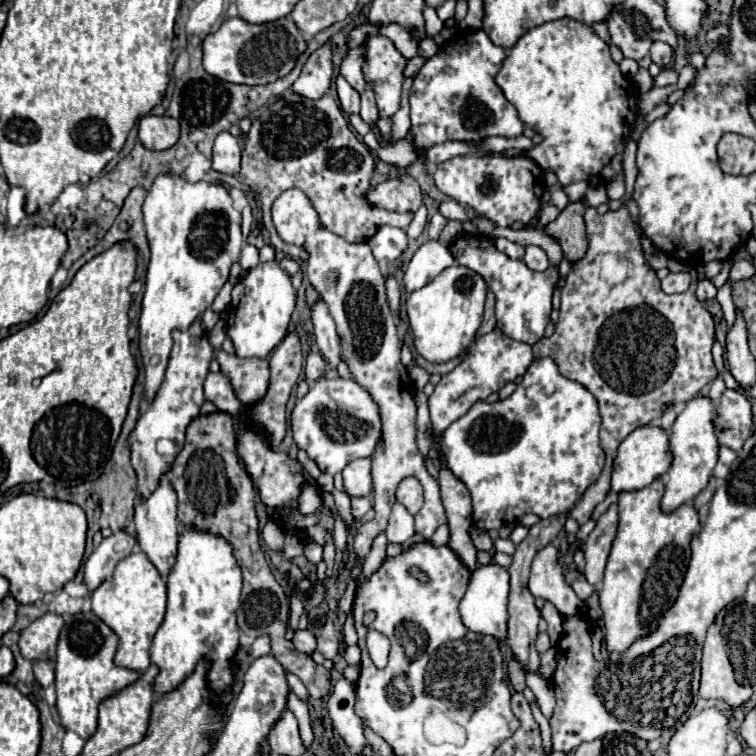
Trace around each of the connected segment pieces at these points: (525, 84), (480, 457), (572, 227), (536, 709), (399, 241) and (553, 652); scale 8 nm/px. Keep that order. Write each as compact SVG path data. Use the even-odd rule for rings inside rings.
M560 18L532 28L512 46L496 76L496 84L506 100L518 110L520 120L542 136L542 142L532 146L526 156L544 172L554 172L562 186L572 182L588 182L592 188L606 186L624 172L624 148L638 116L638 94L612 60L608 44L592 30L592 26L572 18Z
M552 358L534 360L518 388L506 400L498 400L496 404L488 404L484 400L476 402L440 438L448 468L468 486L472 494L474 526L480 530L498 530L504 524L516 526L524 514L550 518L570 512L582 494L598 480L604 468L604 450L600 448L598 438L600 424L602 418L594 394L580 382L562 376Z
M584 200L570 202L554 222L544 226L544 230L550 232L550 236L554 236L560 242L564 256L572 262L580 260L588 248L586 228L584 228L584 218L582 218L584 210L586 210Z
M536 700L530 704L530 708L532 708L532 714L534 714L536 722L540 724L540 730L542 730L542 738L544 738L544 750L550 754L550 726L548 726L548 718L542 714L542 710L540 710L540 706L536 704Z
M382 226L370 240L368 240L374 256L378 262L394 262L408 246L408 236L402 228Z
M556 647L550 648L541 657L540 673L545 680L550 680L557 666L558 650Z

